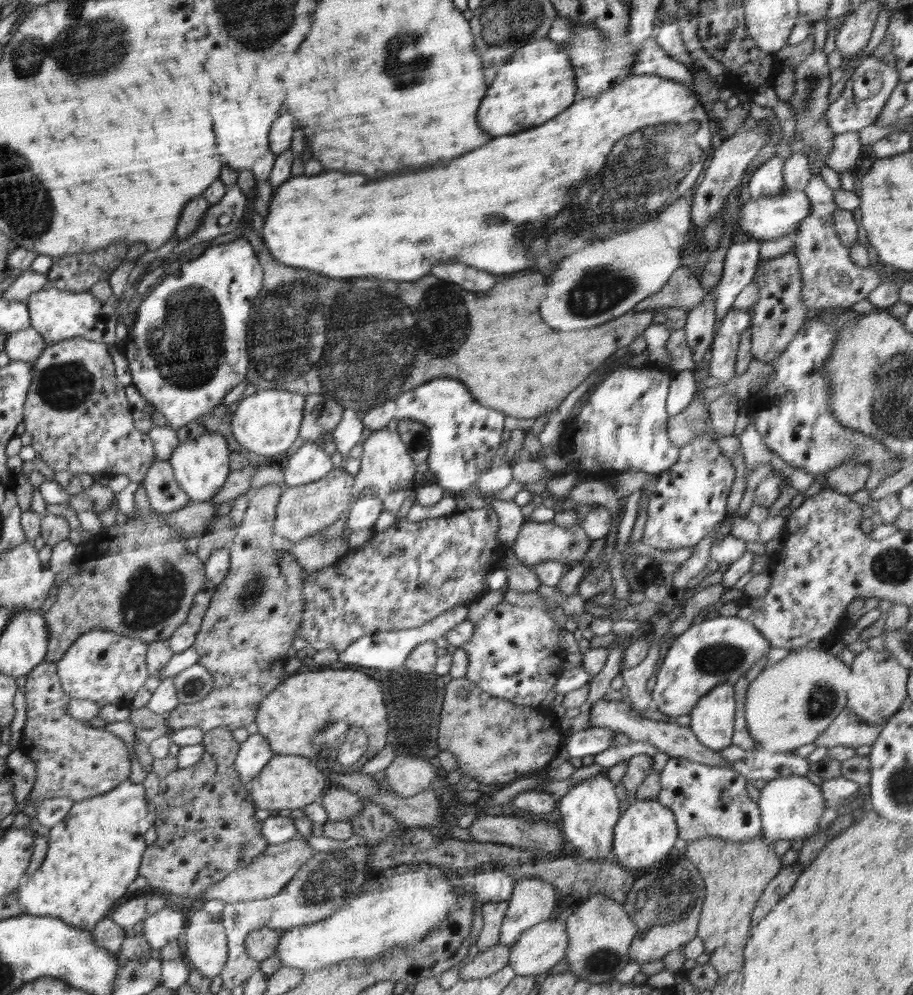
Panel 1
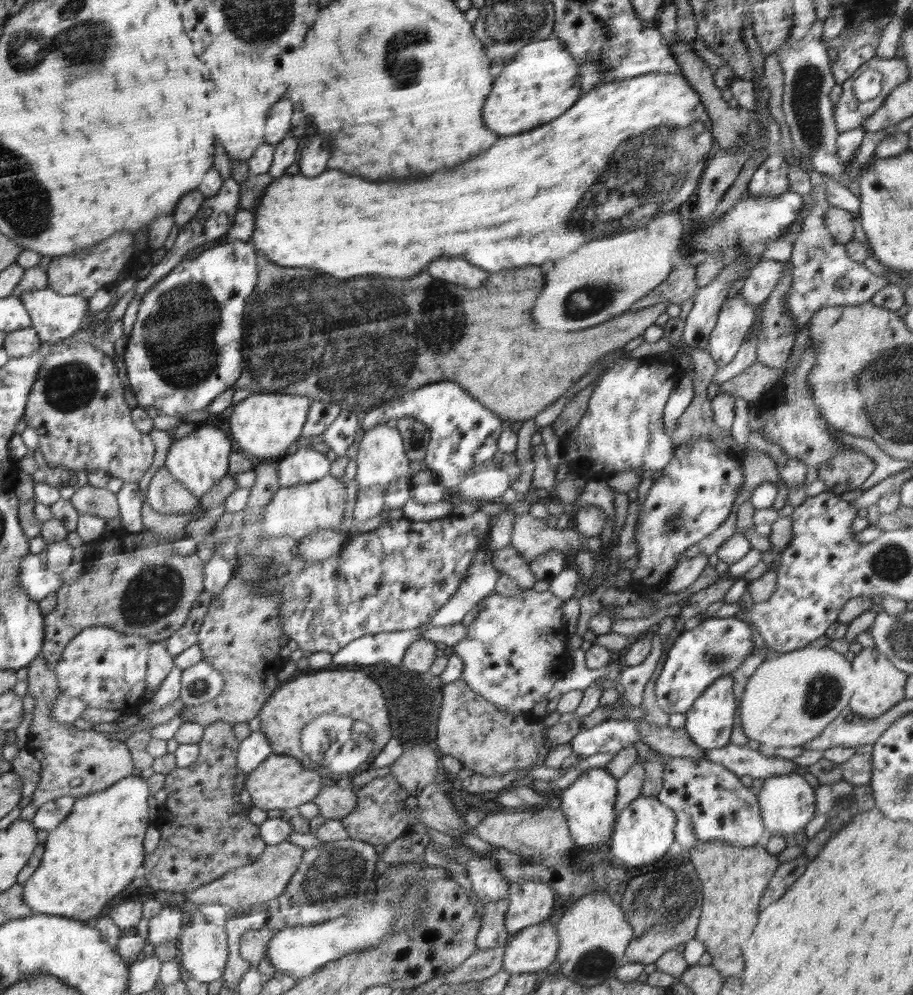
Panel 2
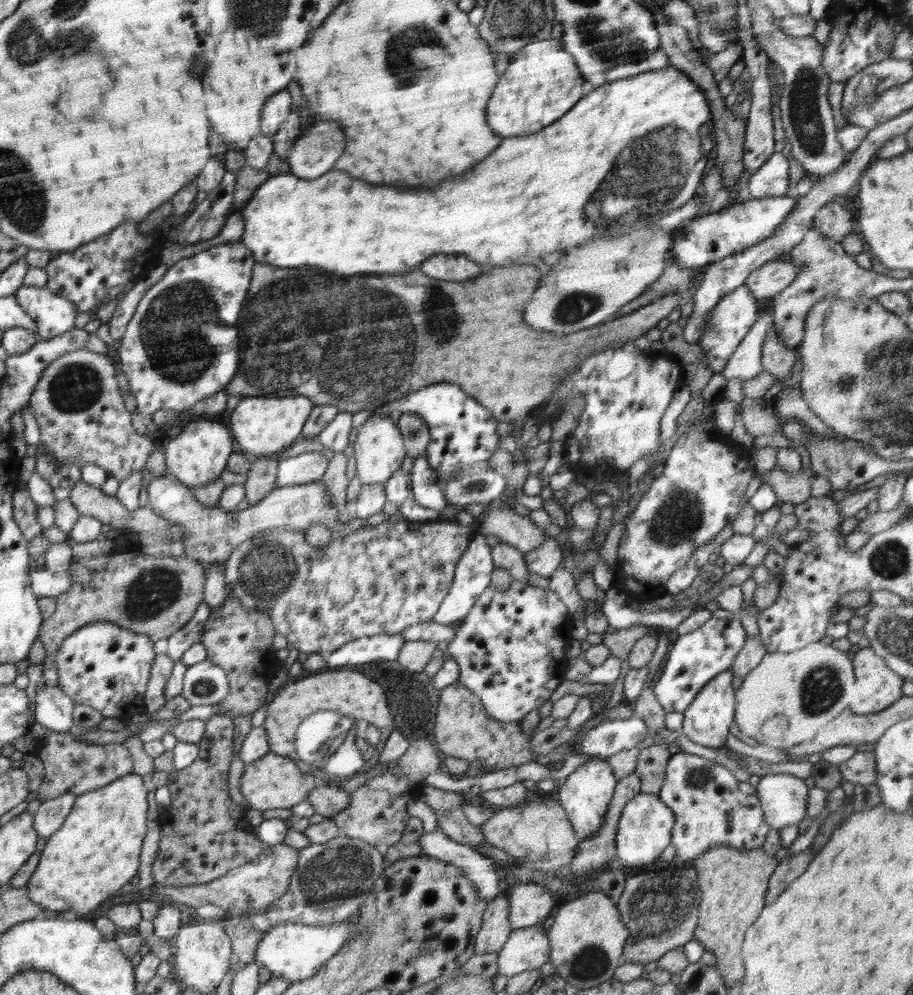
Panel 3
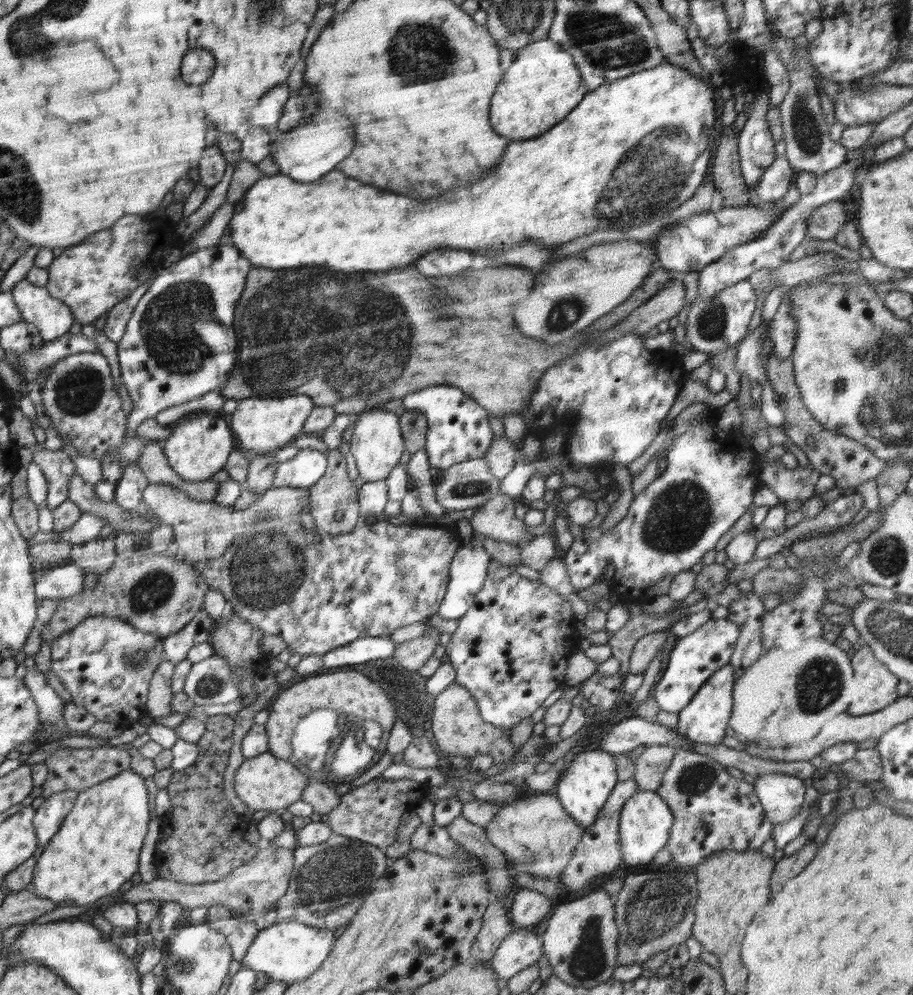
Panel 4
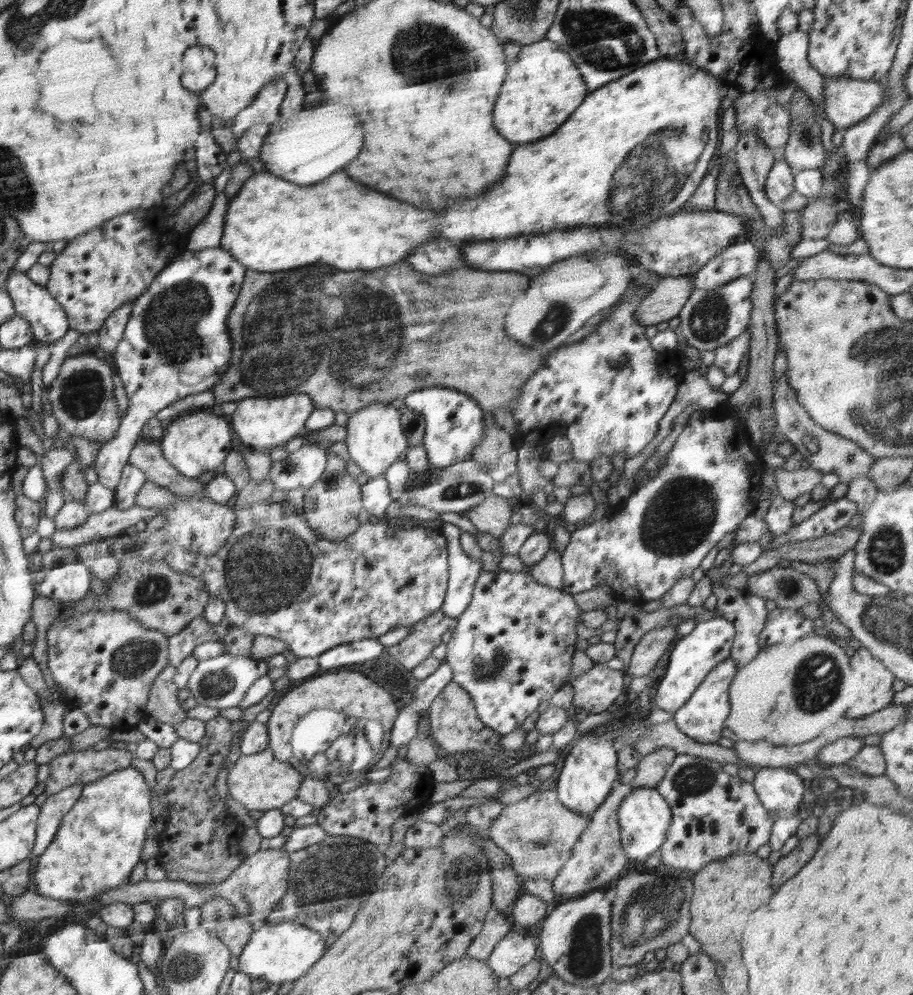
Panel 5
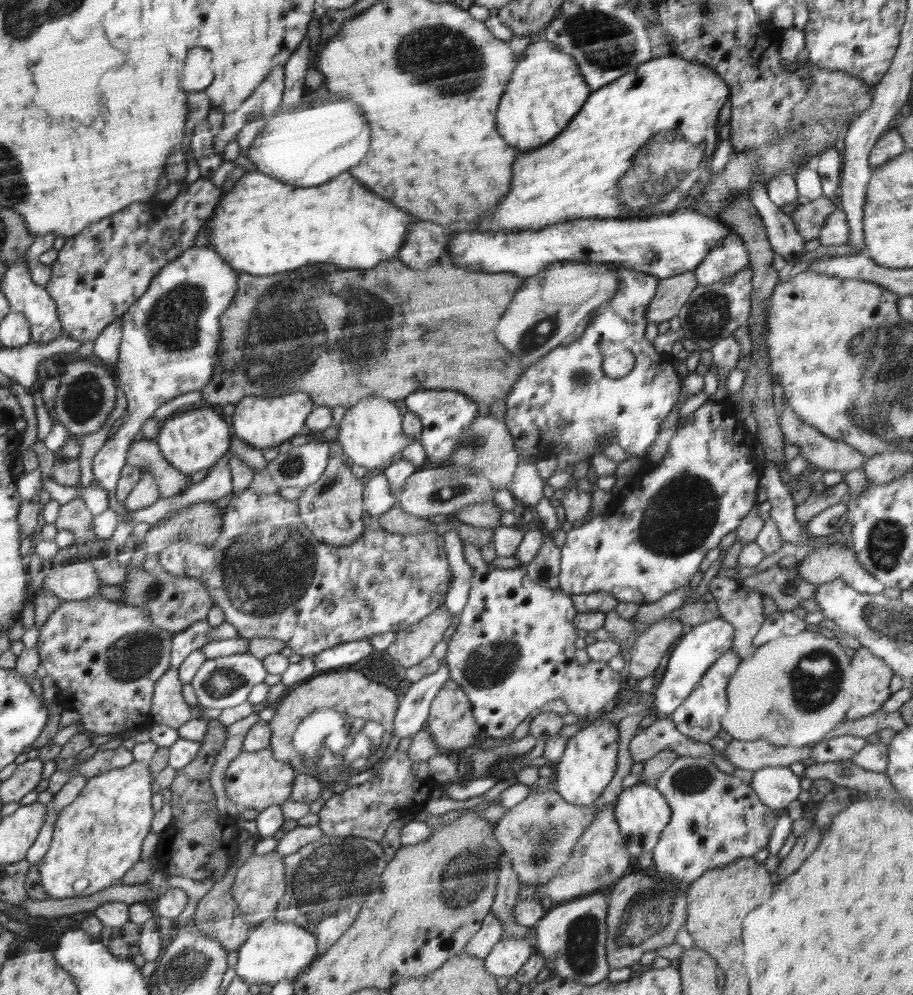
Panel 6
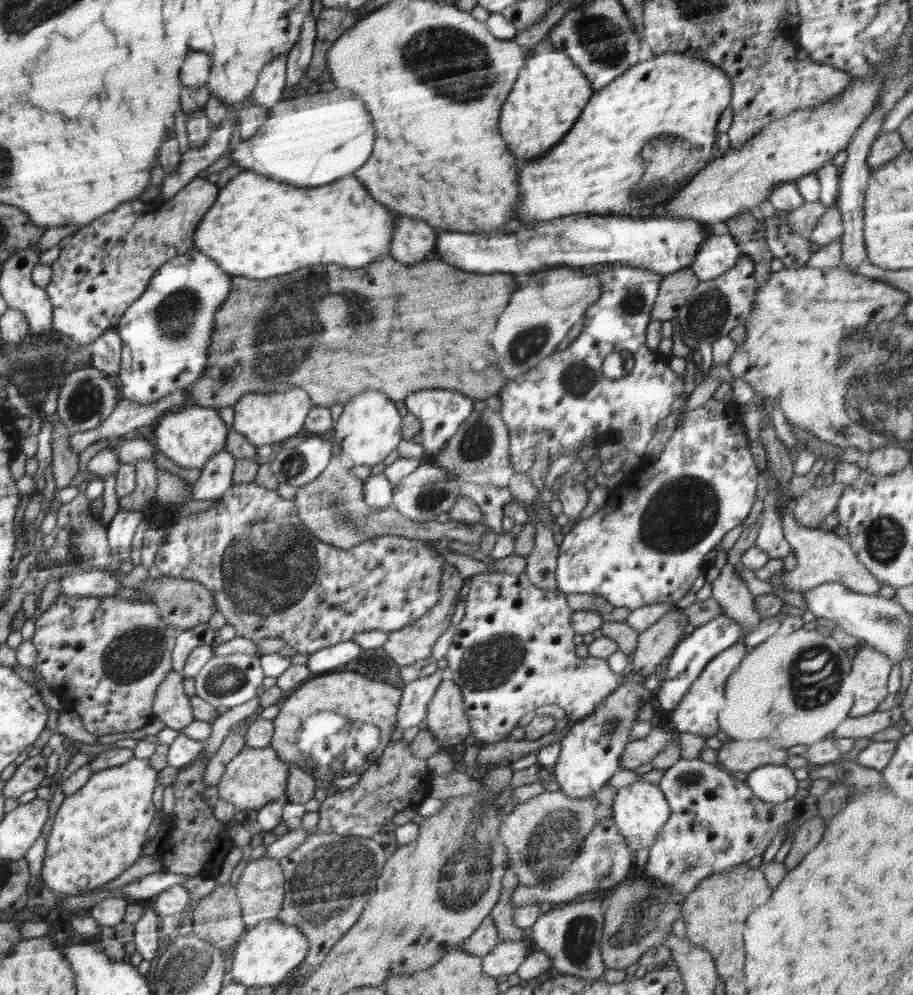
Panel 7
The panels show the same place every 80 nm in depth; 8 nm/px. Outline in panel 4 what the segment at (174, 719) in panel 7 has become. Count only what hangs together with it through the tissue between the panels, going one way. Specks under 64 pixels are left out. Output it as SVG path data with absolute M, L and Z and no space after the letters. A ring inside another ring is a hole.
M163 662L160 665L160 674L156 674L156 682L152 682L152 698L148 698L147 710L152 719L166 718L173 714L171 702L173 692L171 689L171 678L175 669L172 662Z

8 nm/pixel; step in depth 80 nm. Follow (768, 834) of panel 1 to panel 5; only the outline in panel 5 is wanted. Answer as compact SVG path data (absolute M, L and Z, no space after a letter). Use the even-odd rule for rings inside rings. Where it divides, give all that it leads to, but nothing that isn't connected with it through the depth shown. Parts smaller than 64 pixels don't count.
M764 767L752 782L764 808L775 817L788 818L798 812L798 804L804 796L804 781L788 768Z

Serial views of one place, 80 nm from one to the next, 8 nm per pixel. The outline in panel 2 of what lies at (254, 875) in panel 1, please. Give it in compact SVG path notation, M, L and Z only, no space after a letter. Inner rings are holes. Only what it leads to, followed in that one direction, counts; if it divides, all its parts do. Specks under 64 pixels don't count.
M287 840L277 845L267 846L258 860L252 862L252 864L231 870L226 876L217 878L210 884L181 896L183 901L193 909L209 903L218 903L231 911L250 910L256 905L264 905L273 898L279 897L283 890L287 888L287 885L290 884L291 878L301 863L304 851L302 847L298 847Z

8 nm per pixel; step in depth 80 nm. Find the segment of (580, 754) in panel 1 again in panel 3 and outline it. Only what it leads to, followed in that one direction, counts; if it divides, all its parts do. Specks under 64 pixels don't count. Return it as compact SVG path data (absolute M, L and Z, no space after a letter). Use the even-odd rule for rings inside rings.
M642 719L610 720L597 724L579 738L576 749L591 757L607 758L637 747L645 738L648 738L648 727Z

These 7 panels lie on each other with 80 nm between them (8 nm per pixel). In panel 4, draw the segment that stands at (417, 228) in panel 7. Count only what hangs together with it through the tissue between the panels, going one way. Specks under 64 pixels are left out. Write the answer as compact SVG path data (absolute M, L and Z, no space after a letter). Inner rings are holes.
M431 250L416 260L418 272L426 276L452 276L471 269L475 255L465 250Z

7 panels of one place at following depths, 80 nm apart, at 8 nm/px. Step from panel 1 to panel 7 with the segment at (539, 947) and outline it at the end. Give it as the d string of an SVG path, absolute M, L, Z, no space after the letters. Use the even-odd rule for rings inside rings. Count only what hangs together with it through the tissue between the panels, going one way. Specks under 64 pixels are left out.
M522 941L499 942L489 954L482 957L482 973L494 978L516 973L528 956L527 950Z

